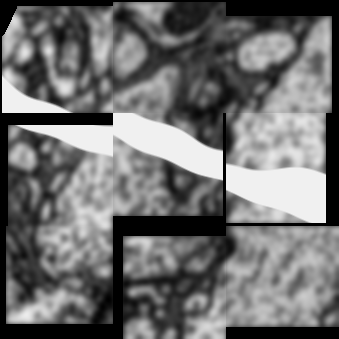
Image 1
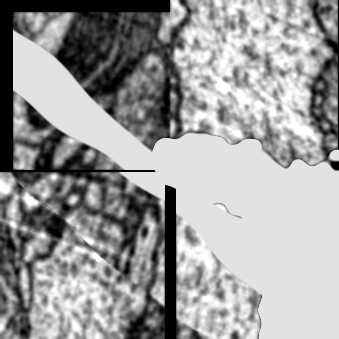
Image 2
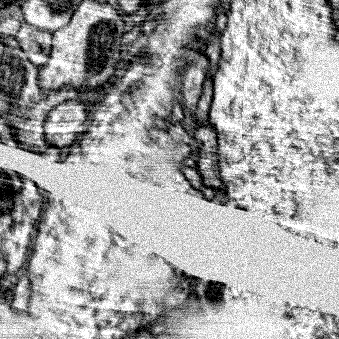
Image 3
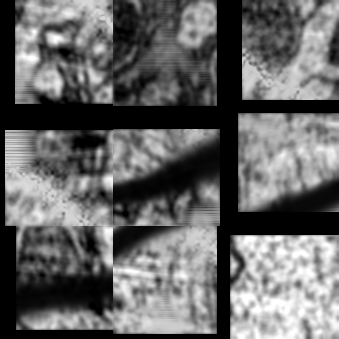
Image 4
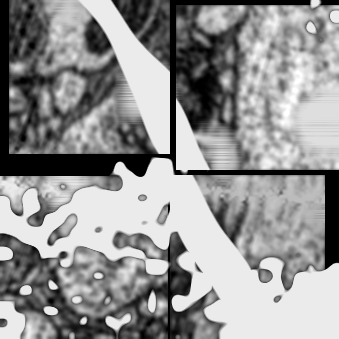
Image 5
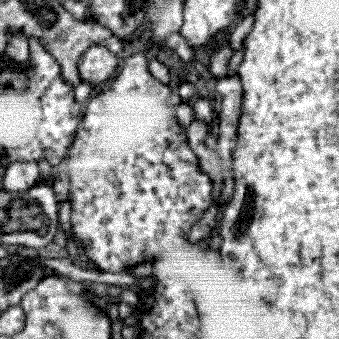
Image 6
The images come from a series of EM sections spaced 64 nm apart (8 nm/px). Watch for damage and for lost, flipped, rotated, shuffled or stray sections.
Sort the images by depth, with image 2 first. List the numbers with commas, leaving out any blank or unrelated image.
2, 4, 5, 1, 3, 6

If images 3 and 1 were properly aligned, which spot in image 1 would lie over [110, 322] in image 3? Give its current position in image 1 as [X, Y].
[92, 253]

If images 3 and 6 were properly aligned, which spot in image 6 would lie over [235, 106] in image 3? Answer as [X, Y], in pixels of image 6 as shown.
[260, 75]

